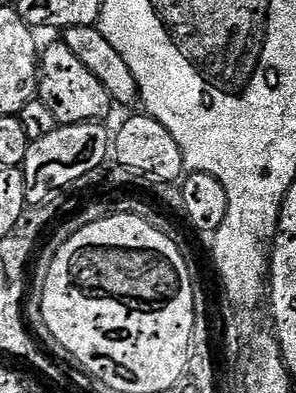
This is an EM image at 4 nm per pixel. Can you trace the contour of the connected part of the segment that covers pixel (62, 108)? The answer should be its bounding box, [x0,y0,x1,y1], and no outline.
[39,40,111,126]

